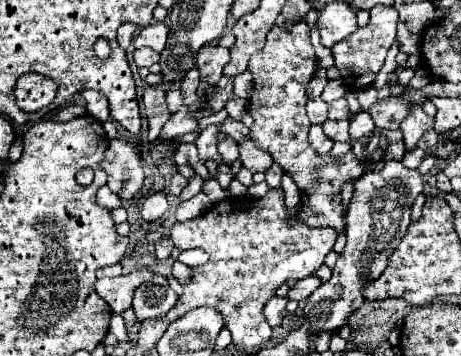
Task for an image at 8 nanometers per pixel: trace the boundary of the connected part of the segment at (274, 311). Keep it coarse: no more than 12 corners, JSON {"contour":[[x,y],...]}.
{"contour":[[272,296],[264,316],[272,328],[282,324],[288,298]]}

